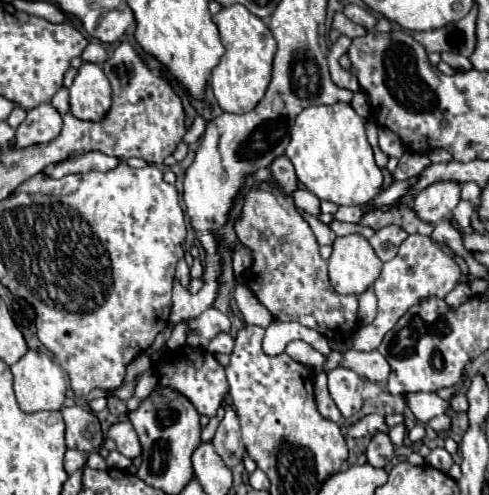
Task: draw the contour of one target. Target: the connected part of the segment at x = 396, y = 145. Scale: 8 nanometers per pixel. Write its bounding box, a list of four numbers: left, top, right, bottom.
[379,127,405,157]

